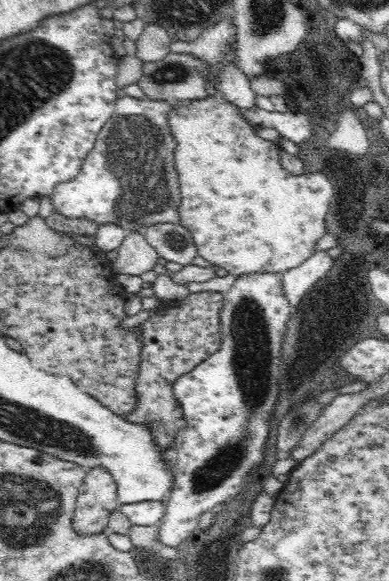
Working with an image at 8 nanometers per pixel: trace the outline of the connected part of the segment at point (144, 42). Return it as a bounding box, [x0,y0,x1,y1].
[136,24,174,63]

